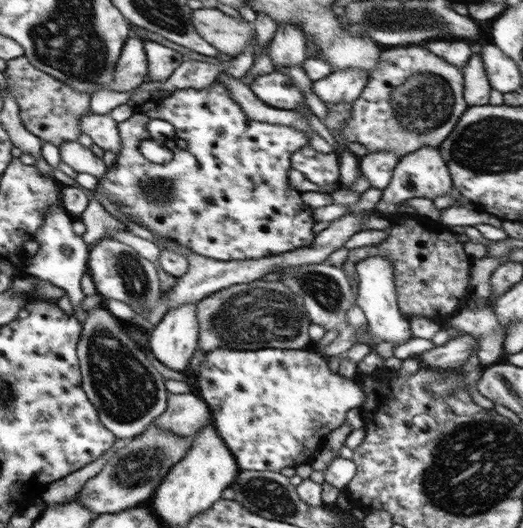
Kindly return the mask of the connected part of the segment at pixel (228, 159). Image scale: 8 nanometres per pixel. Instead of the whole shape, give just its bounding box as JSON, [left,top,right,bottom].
[97,79,316,261]

